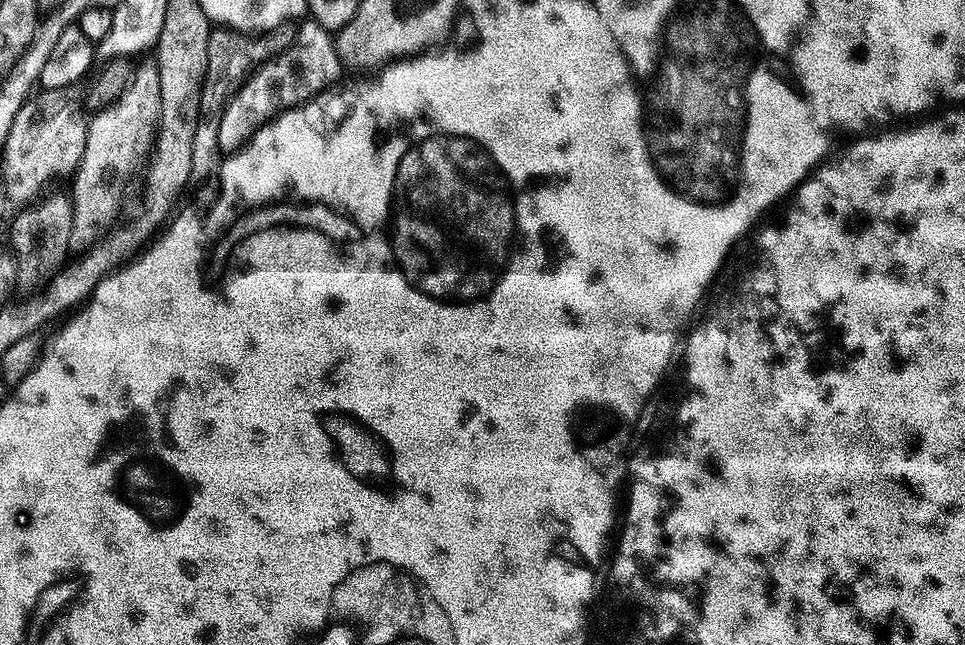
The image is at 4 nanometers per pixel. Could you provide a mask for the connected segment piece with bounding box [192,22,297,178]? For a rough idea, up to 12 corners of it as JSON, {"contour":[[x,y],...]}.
{"contour":[[213,27],[194,130],[192,175],[222,160],[218,122],[248,73],[296,37]]}

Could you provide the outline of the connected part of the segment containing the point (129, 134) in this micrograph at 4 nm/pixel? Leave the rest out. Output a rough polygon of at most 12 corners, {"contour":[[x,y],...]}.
{"contour":[[155,59],[87,121],[70,189],[72,250],[121,215],[160,124]]}

